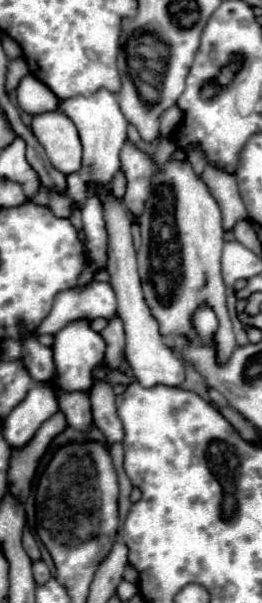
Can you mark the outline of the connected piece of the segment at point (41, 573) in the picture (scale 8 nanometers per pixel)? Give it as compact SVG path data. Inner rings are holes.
M43 561L33 563L33 577L35 577L37 585L45 585L51 579L51 573L49 573L49 569L47 569L47 565Z

